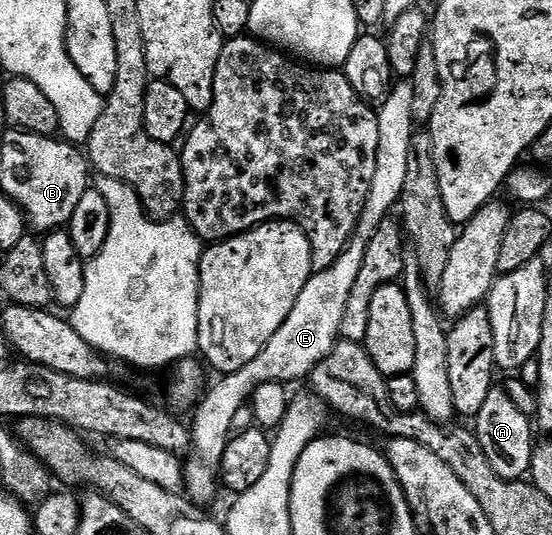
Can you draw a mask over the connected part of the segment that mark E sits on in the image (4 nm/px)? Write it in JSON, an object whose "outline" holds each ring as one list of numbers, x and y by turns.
{"outline":[[395,81,376,113,380,128,380,148,376,148,376,176,372,176,372,188,368,192,364,212,354,228,350,243,331,266,311,273,308,284,304,284,304,292,300,292,292,312,288,312,288,320,284,320,276,336,272,336,272,340,264,344,264,352,260,352,256,360,244,364,244,368,221,375,217,379,219,382,203,393,193,411,194,422,189,423,192,453,184,466,184,494,195,504,207,504,220,491,219,467,222,465,224,448,234,434,232,420,236,412,249,403,256,388,269,382,291,384,290,382,298,382,301,378,302,381,309,379,316,364,329,356,340,341,340,320,344,318,344,307,348,304,352,284,356,284,360,264,364,264,366,246,372,240,376,228,387,221,389,214,386,213,393,206,395,209,402,200,408,169,408,148,416,133,416,123,412,116,412,81]]}

